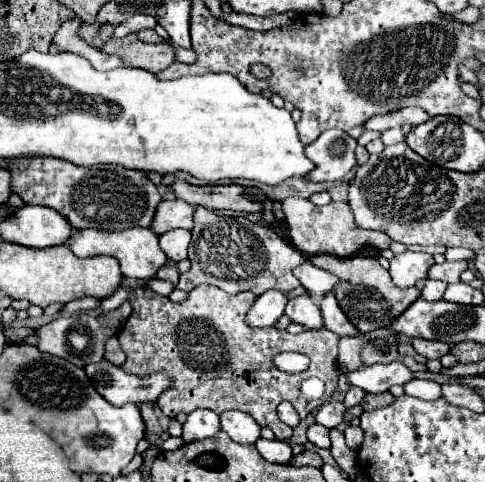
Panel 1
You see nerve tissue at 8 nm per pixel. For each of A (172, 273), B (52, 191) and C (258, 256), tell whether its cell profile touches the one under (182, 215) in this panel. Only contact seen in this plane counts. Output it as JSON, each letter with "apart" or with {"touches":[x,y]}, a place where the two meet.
{"A":"apart","B":{"touches":[154,213]},"C":{"touches":[193,219]}}

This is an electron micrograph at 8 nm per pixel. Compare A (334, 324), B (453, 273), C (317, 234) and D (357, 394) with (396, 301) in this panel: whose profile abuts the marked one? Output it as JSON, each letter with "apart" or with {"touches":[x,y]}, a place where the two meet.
{"A":{"touches":[344,313]},"B":"apart","C":{"touches":[334,255]},"D":"apart"}

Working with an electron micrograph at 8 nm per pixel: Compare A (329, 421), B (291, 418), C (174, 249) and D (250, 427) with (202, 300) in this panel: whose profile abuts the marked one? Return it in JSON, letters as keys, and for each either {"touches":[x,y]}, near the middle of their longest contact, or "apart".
{"A":{"touches":[320,406]},"B":{"touches":[294,410]},"C":"apart","D":{"touches":[244,412]}}

